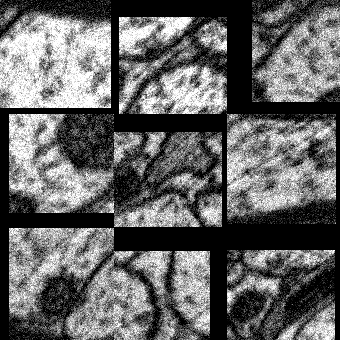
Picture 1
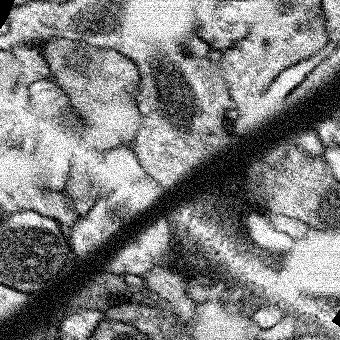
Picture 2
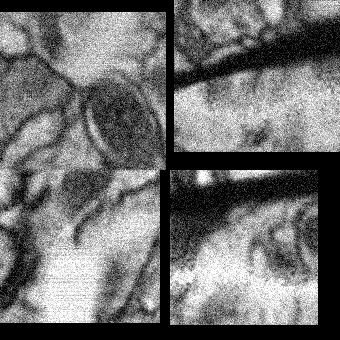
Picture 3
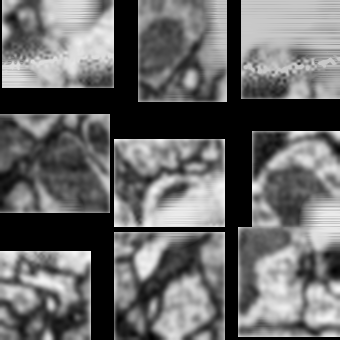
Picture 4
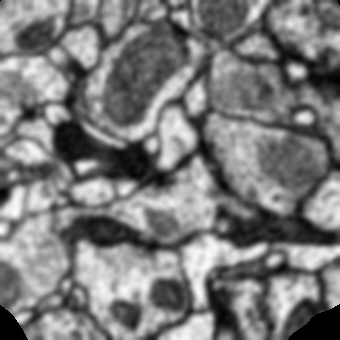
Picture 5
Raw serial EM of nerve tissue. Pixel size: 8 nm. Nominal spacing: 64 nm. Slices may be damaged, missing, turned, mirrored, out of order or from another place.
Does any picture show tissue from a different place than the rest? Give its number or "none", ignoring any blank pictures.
1

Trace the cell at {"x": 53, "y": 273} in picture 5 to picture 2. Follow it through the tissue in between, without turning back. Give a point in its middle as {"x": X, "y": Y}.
{"x": 311, "y": 194}

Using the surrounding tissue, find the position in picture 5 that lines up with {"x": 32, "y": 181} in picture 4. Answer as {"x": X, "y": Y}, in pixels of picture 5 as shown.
{"x": 249, "y": 27}

